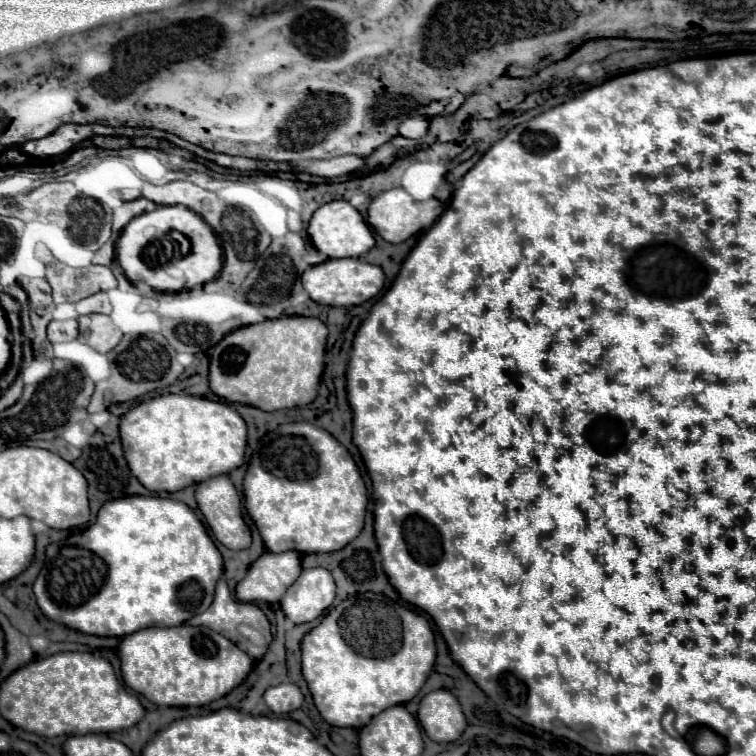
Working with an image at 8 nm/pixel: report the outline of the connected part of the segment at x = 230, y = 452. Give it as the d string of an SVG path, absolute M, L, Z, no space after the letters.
M159 395L121 417L121 443L131 473L149 491L175 493L243 465L247 425L227 403L193 395Z

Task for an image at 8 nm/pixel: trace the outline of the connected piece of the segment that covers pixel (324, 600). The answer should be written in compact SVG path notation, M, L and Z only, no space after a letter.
M303 569L299 579L281 599L283 613L293 623L311 623L321 617L335 599L335 581L327 569Z

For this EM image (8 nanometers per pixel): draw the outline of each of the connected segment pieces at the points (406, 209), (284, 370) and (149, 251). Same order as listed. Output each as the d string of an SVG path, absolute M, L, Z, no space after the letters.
M393 187L389 191L383 191L381 195L377 195L367 211L367 221L369 225L389 243L403 243L409 237L413 237L415 233L429 229L439 215L445 211L445 205L437 199L427 199L427 201L415 201L403 187Z
M277 317L225 335L209 351L209 387L215 395L263 411L305 407L317 399L327 325L315 317Z
M163 205L131 219L115 243L117 261L129 281L143 281L155 291L183 291L213 281L223 265L213 229L183 205Z

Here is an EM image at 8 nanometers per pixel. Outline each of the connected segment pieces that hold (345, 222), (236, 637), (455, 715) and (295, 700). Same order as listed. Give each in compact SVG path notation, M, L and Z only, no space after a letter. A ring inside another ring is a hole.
M345 199L331 201L331 203L325 203L323 207L319 207L313 213L313 217L311 217L307 233L309 233L311 241L313 241L313 245L323 255L327 255L329 259L337 259L337 257L361 257L361 255L365 255L375 245L375 239L371 235L369 225L363 221L361 213L349 201L345 201Z
M219 579L217 591L215 591L215 599L213 599L211 607L209 607L205 613L195 615L189 623L191 623L191 625L205 625L205 627L215 629L217 633L221 633L221 635L225 635L227 639L231 639L233 643L237 643L237 647L241 647L241 649L243 649L245 653L249 653L253 659L261 659L261 657L265 655L269 643L271 643L271 625L269 625L269 619L265 617L265 613L263 613L257 605L253 605L253 603L235 601L235 599L231 597L231 593L229 593L229 587L227 587L225 579ZM245 627L251 627L251 629L259 631L259 633L263 635L263 643L255 643L253 639L249 639L247 633L243 631Z
M447 689L427 693L419 703L416 717L429 739L437 743L457 741L467 727L457 697Z
M281 683L277 687L269 687L263 699L267 707L277 715L287 715L303 705L303 693L295 683Z

